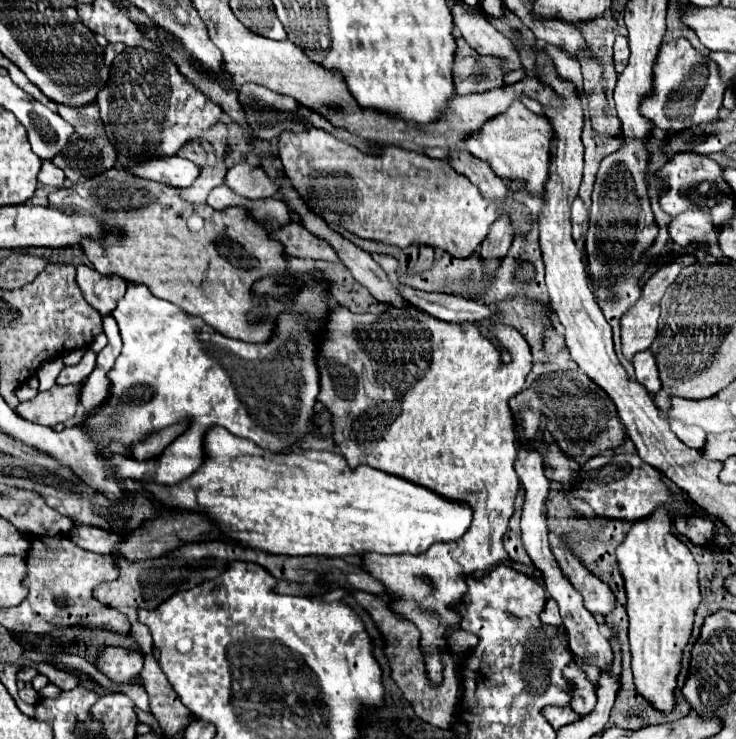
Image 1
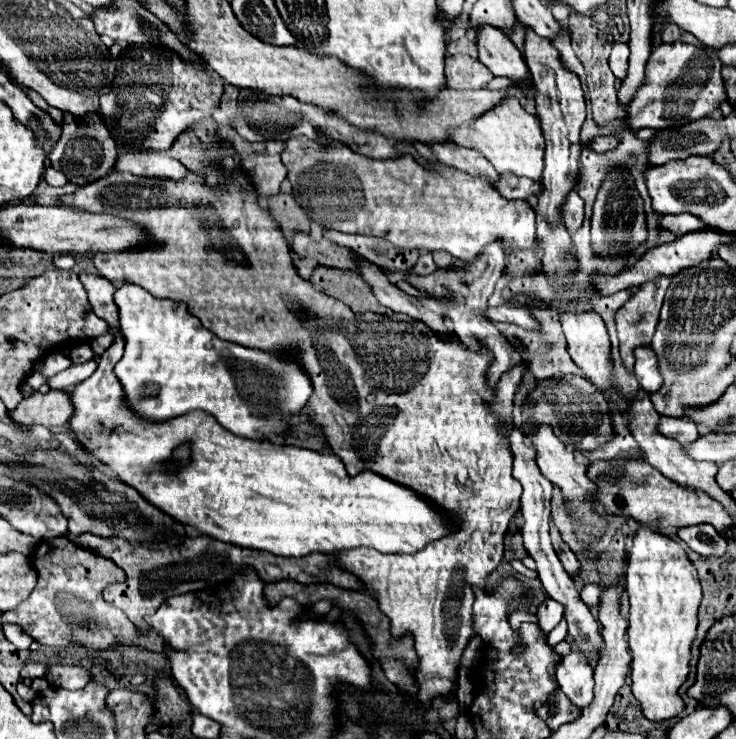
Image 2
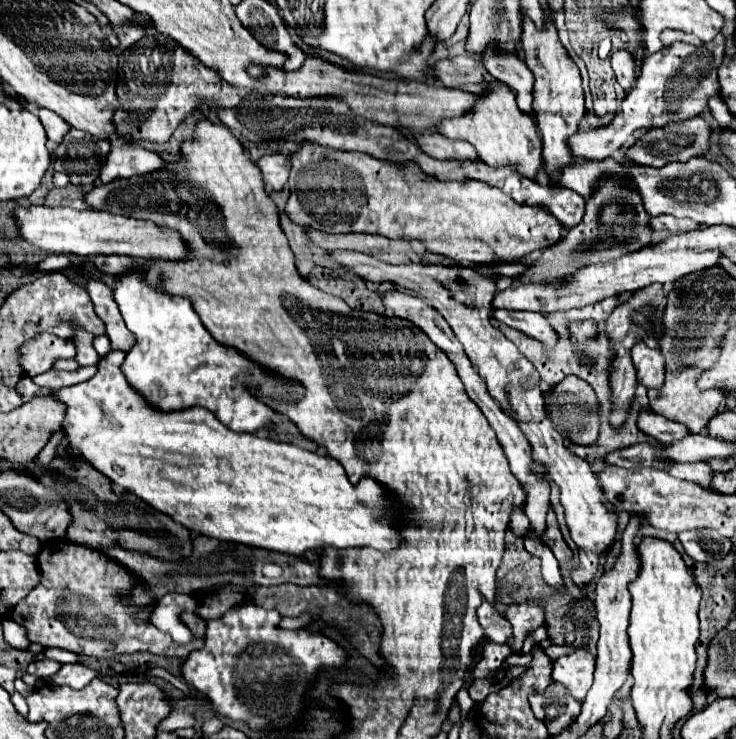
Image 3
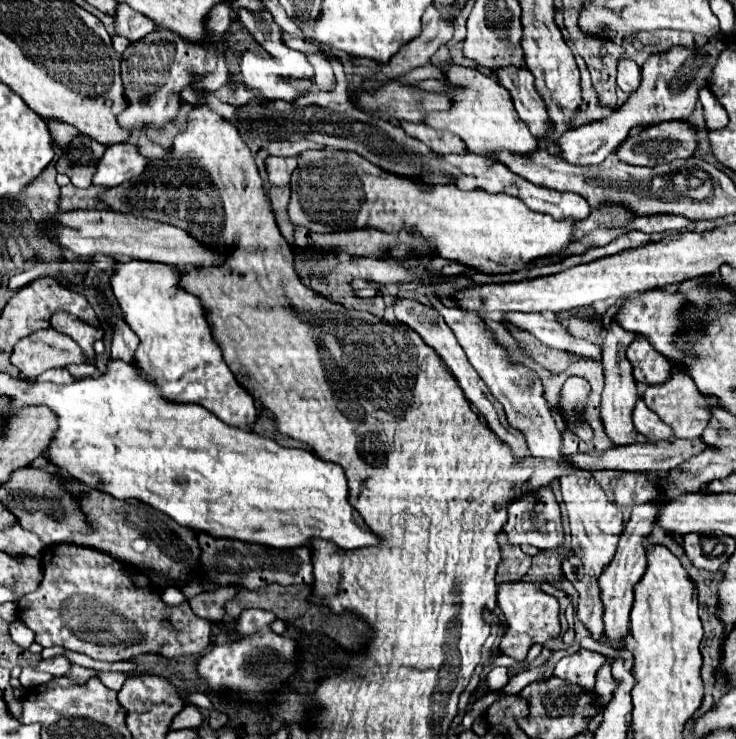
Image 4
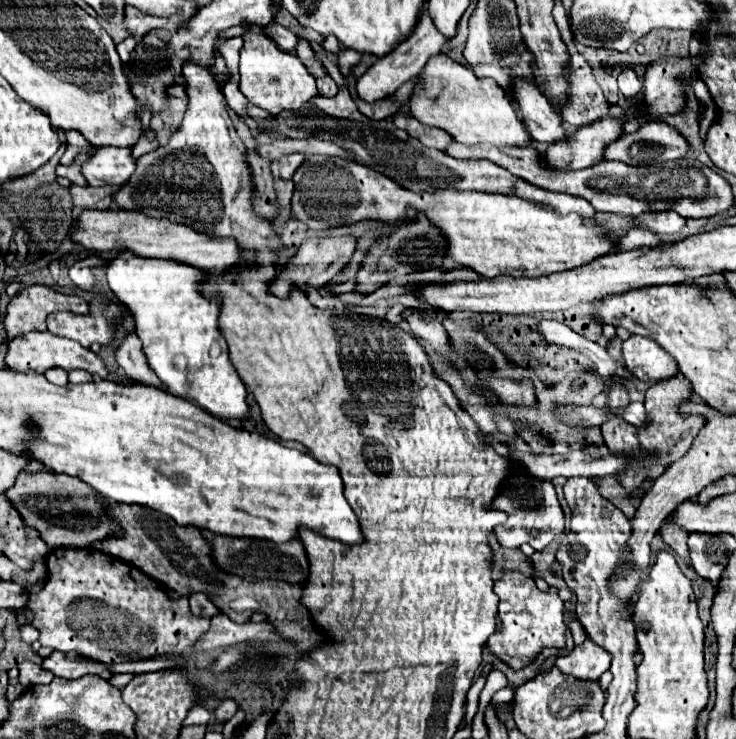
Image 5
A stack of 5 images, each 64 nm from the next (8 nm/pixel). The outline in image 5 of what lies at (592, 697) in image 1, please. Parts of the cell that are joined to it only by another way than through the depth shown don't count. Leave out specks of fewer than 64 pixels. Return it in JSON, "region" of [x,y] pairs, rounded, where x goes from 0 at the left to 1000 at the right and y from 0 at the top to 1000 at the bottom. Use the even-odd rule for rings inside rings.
{"region":[[[796,863],[788,874],[780,874],[772,888],[761,888],[755,901],[766,912],[777,912],[791,920],[813,920],[829,904],[829,893],[832,888],[818,874]]]}

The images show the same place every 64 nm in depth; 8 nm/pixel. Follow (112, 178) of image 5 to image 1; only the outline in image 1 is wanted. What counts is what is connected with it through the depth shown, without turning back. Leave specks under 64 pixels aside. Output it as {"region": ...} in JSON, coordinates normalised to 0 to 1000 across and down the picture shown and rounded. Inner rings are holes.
{"region":[[[220,211],[198,219],[177,219],[171,227],[190,241],[201,241],[242,254],[258,252],[272,235],[272,227],[264,219],[242,211]]]}

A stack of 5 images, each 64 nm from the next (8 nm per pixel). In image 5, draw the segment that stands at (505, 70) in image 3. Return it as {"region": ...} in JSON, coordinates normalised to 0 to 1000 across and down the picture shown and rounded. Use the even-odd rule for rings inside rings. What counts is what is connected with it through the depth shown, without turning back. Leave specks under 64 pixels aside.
{"region":[[[701,108],[701,135],[698,143],[704,146],[704,157],[712,165],[717,181],[742,195],[753,195],[758,189],[769,189],[769,173],[764,165],[764,157],[747,146],[747,138],[742,130],[736,130],[736,119]]]}

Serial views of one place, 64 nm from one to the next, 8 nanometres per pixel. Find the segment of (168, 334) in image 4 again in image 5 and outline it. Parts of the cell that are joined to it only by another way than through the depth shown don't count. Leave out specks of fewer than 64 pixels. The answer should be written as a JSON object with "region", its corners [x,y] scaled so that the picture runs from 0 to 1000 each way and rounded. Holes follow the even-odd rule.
{"region":[[[163,338],[147,355],[147,384],[160,406],[166,406],[188,436],[188,457],[193,460],[196,479],[204,498],[215,512],[228,522],[228,530],[245,539],[255,539],[283,555],[296,566],[321,566],[329,568],[337,563],[334,525],[326,522],[326,512],[313,493],[307,463],[293,441],[293,422],[299,422],[299,403],[272,401],[269,384],[274,382],[277,368],[266,365],[258,357],[247,357],[234,349],[196,349],[179,338]]]}

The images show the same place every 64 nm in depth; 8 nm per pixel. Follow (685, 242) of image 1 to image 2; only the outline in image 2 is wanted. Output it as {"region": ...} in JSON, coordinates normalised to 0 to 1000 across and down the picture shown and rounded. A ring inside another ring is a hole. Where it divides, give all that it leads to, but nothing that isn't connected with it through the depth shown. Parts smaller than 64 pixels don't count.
{"region":[[[938,290],[897,291],[897,306],[913,314],[914,319],[929,319],[940,313],[950,313],[959,303],[946,292]],[[913,292],[913,295],[910,295]]]}

